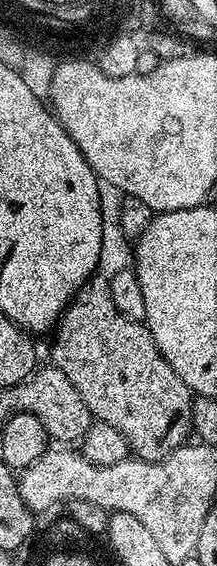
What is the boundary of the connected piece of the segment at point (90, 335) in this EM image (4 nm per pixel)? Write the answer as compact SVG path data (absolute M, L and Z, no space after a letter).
M95 276L75 294L69 306L62 312L57 326L52 331L54 343L50 346L49 361L76 387L76 392L88 404L91 415L104 424L112 424L130 445L131 455L143 458L146 462L161 462L177 446L187 441L186 433L191 433L192 404L194 398L190 389L172 372L172 364L160 356L156 340L142 322L128 320L112 304L112 292L105 277Z

